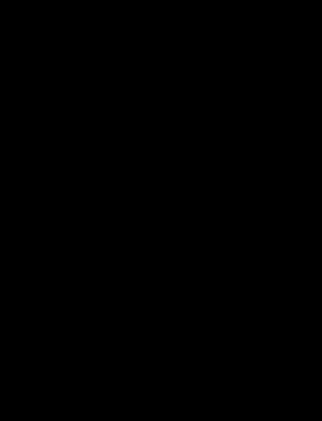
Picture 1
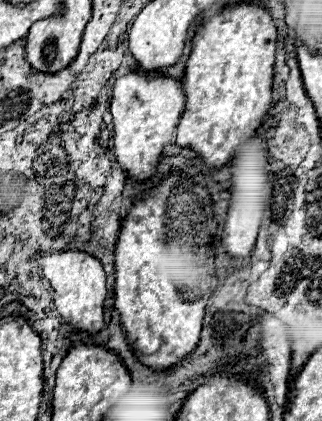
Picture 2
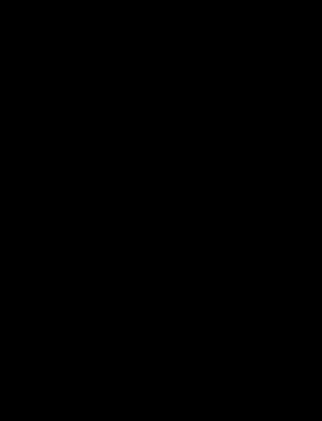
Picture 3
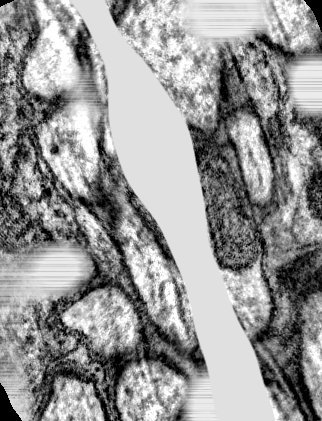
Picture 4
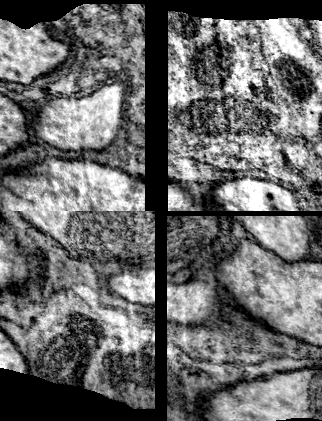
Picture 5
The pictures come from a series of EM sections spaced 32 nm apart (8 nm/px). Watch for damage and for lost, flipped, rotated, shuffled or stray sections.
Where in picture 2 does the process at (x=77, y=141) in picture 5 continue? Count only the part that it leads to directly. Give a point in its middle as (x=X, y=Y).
(x=79, y=281)

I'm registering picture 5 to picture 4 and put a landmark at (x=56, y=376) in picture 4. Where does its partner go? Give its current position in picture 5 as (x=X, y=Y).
(x=65, y=51)

